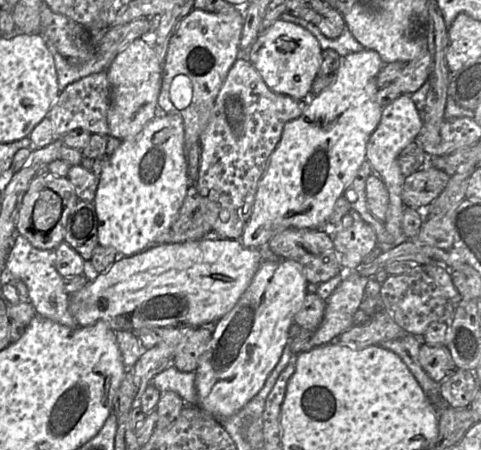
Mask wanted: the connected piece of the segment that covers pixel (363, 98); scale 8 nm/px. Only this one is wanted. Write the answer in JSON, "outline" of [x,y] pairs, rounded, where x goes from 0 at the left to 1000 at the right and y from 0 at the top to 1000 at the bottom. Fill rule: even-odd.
{"outline":[[[755,109],[748,116],[728,118],[709,127],[703,153],[696,162],[699,171],[694,182],[661,211],[649,213],[636,227],[632,244],[624,258],[593,273],[582,311],[565,338],[557,356],[551,382],[545,391],[545,398],[541,400],[522,480],[507,502],[505,518],[499,529],[499,538],[505,547],[514,551],[555,549],[557,538],[576,516],[597,507],[672,509],[676,504],[682,504],[682,484],[692,469],[694,456],[701,442],[715,431],[717,420],[726,413],[738,393],[751,364],[761,356],[763,316],[769,300],[790,271],[794,238],[782,224],[782,209],[786,204],[782,173],[796,144],[798,140],[792,133],[788,120],[778,111]]]}

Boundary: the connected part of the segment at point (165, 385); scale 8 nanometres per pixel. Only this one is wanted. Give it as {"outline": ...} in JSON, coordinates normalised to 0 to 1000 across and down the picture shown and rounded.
{"outline":[[[349,813],[314,847],[335,873],[360,869],[372,876],[385,898],[410,898],[405,827],[376,827],[366,816]]]}

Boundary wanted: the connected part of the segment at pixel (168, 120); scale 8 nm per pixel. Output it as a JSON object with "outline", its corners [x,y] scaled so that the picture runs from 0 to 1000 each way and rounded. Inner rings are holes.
{"outline":[[[368,253],[324,258],[285,302],[254,311],[210,384],[193,447],[204,484],[206,544],[237,551],[249,571],[272,571],[322,544],[328,527],[366,487],[393,416],[380,267]]]}

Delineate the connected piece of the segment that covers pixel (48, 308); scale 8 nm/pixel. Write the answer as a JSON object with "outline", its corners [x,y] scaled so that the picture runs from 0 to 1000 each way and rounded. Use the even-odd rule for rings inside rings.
{"outline":[[[35,518],[12,573],[12,616],[48,624],[77,700],[143,729],[168,727],[146,696],[143,656],[133,642],[129,613],[114,593],[114,573],[114,553],[77,553],[50,524]]]}

